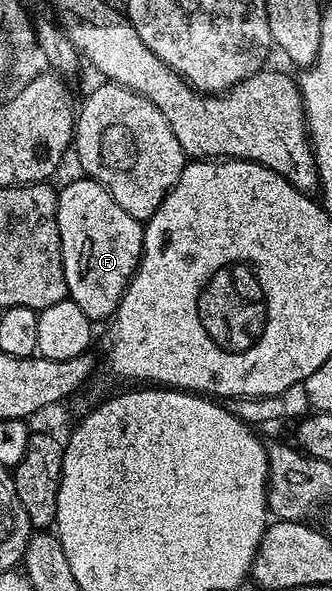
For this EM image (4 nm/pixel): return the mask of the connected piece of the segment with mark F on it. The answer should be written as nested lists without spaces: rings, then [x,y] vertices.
[[[80,179],[70,185],[60,186],[57,194],[57,222],[61,232],[61,254],[63,271],[67,279],[68,300],[74,301],[94,323],[108,322],[119,307],[129,286],[129,280],[141,261],[141,248],[145,230],[142,222],[133,218],[115,201],[98,181]]]

